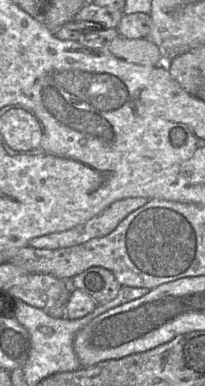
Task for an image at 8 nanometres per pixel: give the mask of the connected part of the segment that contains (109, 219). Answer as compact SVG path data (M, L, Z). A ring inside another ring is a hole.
M146 197L117 200L101 213L71 229L31 239L28 246L39 249L60 249L85 243L93 238L110 234L131 212L149 201Z

